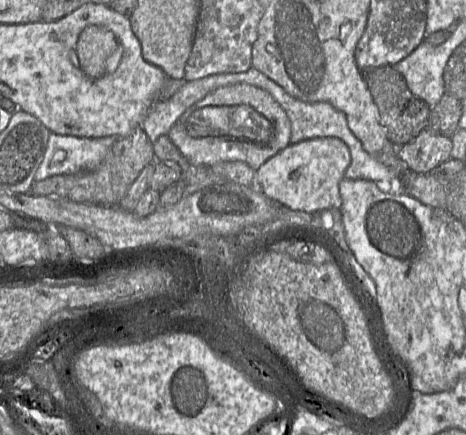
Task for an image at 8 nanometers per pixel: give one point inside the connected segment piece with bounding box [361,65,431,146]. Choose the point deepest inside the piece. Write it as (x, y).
(403, 115)

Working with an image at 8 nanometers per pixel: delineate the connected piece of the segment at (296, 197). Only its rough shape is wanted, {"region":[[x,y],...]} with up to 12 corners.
{"region":[[339,138],[289,144],[257,170],[271,201],[309,213],[342,204]]}

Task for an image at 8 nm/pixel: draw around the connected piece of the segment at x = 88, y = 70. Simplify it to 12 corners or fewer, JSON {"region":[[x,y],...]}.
{"region":[[99,25],[80,33],[75,52],[89,78],[107,71],[117,50],[114,33]]}

